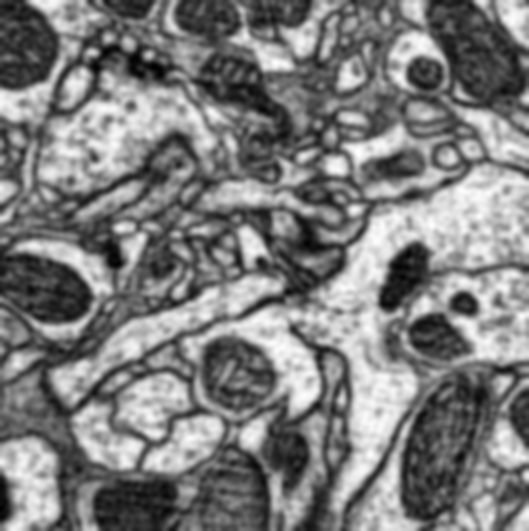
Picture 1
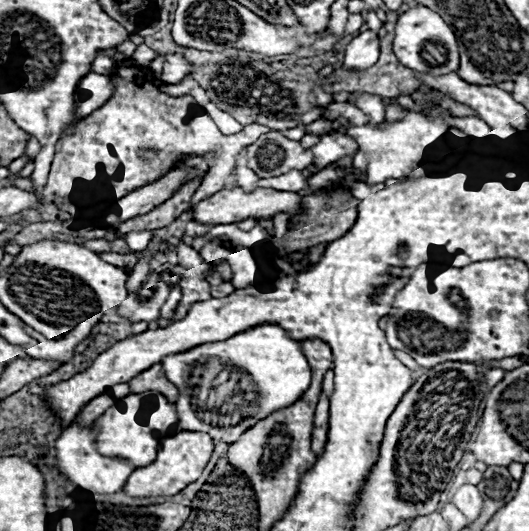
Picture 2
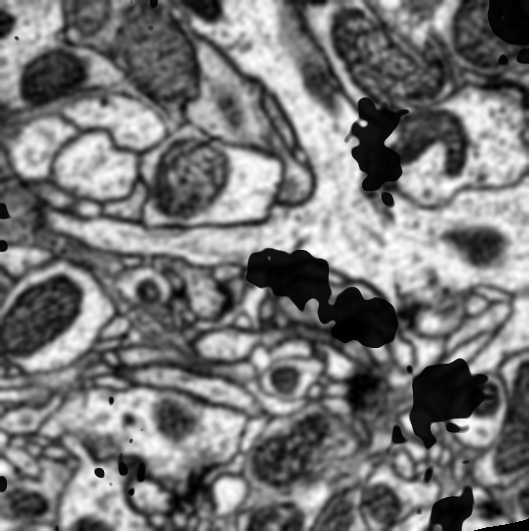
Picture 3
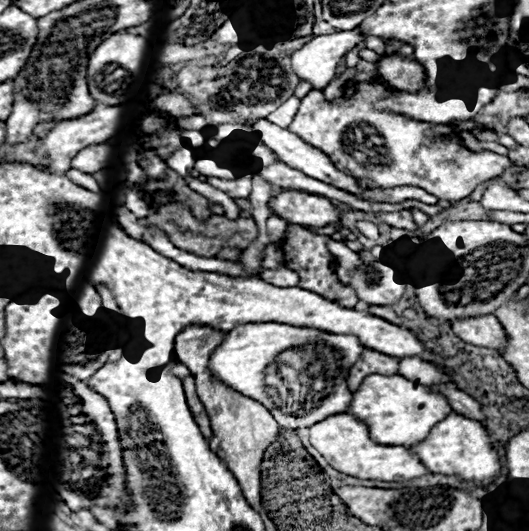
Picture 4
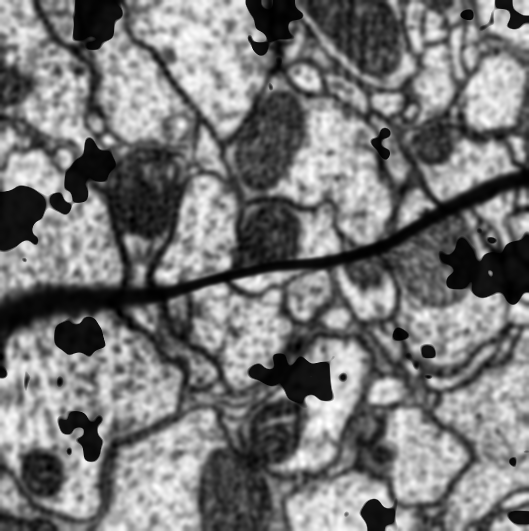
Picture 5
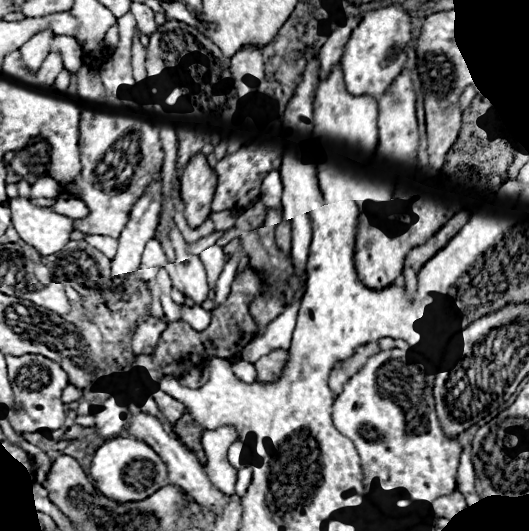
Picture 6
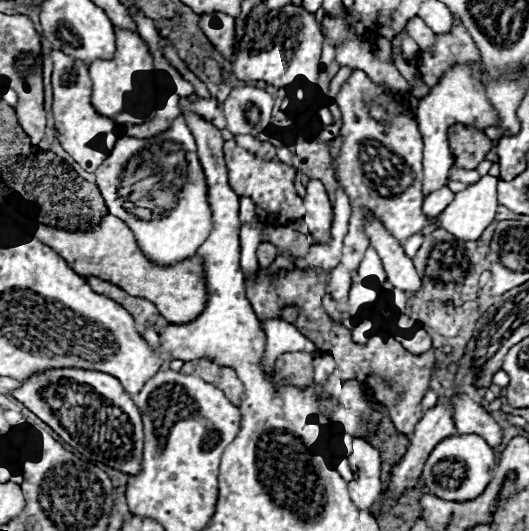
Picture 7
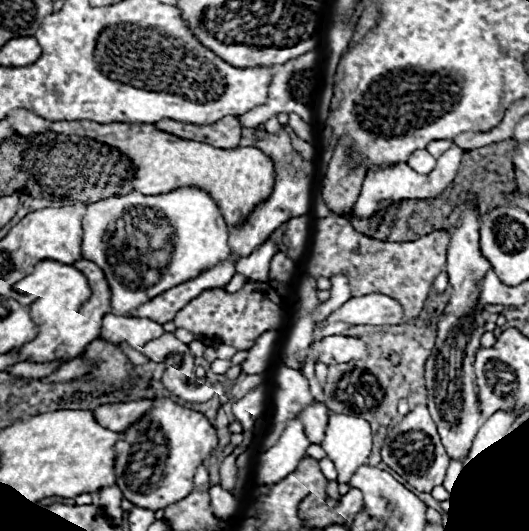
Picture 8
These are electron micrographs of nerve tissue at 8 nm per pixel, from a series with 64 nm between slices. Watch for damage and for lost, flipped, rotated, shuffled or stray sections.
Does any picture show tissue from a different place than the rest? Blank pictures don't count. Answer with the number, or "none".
5

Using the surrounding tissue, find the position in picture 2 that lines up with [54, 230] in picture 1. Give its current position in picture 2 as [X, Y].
[66, 237]

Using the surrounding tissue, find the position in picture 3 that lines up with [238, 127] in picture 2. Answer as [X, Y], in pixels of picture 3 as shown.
[269, 416]

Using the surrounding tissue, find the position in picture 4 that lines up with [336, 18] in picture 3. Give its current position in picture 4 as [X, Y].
[107, 500]

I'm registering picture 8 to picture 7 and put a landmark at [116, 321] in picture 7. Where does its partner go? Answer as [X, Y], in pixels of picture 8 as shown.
[204, 112]

